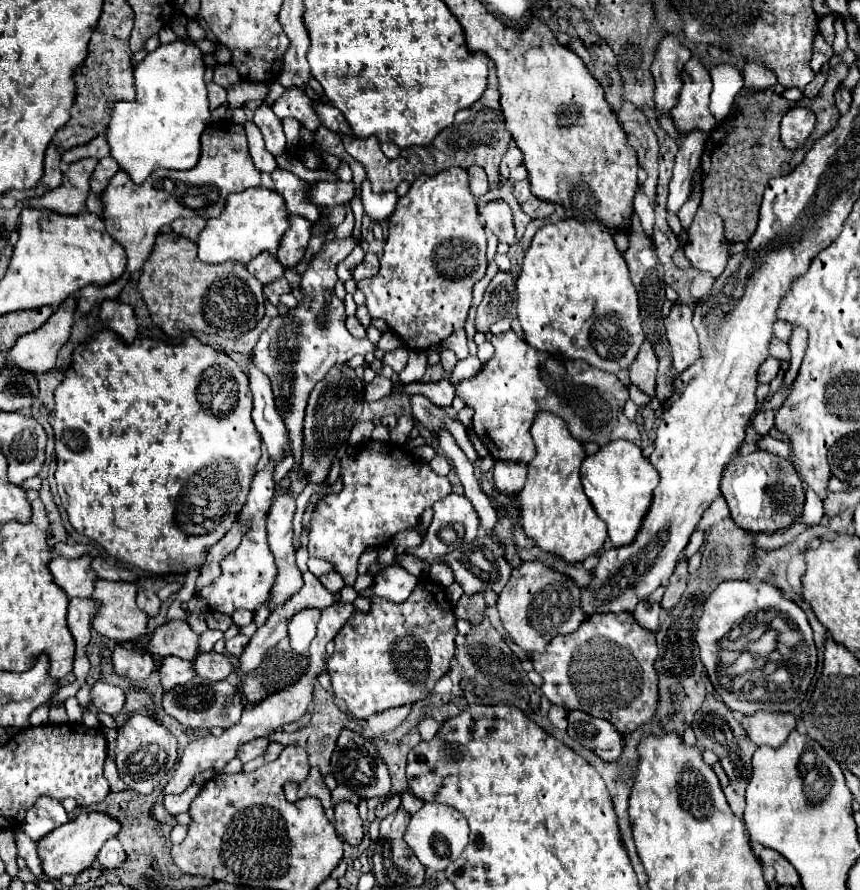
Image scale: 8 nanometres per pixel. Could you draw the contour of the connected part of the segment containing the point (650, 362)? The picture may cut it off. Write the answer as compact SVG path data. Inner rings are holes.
M643 341L635 363L629 367L631 383L639 387L649 397L655 395L655 375L657 375L657 357L649 341Z

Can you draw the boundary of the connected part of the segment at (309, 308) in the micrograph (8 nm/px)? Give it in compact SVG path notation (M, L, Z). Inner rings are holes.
M353 237L347 239L335 239L321 247L321 251L311 259L305 275L301 275L301 295L303 299L297 303L297 307L289 309L285 315L275 317L269 327L259 337L255 349L253 349L253 365L263 371L273 387L277 411L285 421L285 427L289 431L291 439L291 453L295 457L295 465L289 471L289 493L297 497L305 485L309 483L307 473L301 469L299 461L303 459L303 419L305 419L305 407L307 399L313 391L313 387L327 375L327 371L337 365L349 361L353 355L365 355L367 351L375 349L371 341L355 339L345 329L345 309L343 301L337 299L333 287L337 281L335 267L341 259L349 255L349 251L357 245ZM325 293L331 293L331 299L325 297ZM319 315L325 315L325 325L319 325Z

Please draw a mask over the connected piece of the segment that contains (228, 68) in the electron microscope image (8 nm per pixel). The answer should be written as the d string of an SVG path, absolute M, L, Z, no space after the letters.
M219 63L219 65L215 67L213 81L219 83L221 87L229 87L229 85L233 85L233 83L239 83L241 77L239 77L237 69L235 69L231 63Z

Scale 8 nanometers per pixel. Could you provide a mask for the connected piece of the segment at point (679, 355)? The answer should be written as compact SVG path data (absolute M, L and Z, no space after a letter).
M677 303L671 309L671 313L665 317L667 341L671 345L673 367L677 369L677 373L685 371L699 357L699 341L697 341L697 331L691 323L691 315L693 311L689 309L689 305Z

